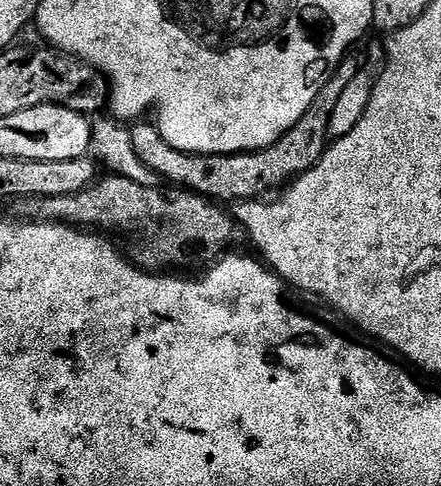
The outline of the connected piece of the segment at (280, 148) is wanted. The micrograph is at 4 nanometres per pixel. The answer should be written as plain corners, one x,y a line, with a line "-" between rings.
347,57
342,60
324,89
316,93
316,101
308,105
308,113
304,113
304,117
300,117
300,121
296,121
296,125
292,125
292,129
288,129
288,133
271,147
259,151
243,151
240,155
193,155
172,149
172,145
164,141
153,122
138,121
130,127
132,149
136,149
136,157
140,157
140,161
144,161
144,165
148,165
148,169
152,169
152,173
159,175
167,184
193,191
195,195
202,195
219,204
233,205
241,203
243,199
269,196
315,167
326,152
330,139
328,124
332,122
332,113
344,93
344,85
348,85
348,81
358,75
359,64
353,63
352,59

